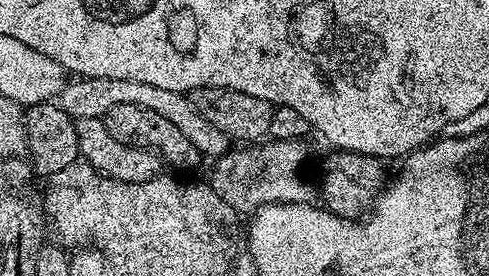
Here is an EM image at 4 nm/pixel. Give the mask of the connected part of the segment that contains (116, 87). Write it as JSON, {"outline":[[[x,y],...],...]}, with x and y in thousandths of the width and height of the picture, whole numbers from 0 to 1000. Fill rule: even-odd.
{"outline":[[[168,279],[143,290],[129,312],[125,333],[112,355],[115,377],[123,380],[137,417],[151,431],[186,431],[188,424],[213,428],[227,388],[243,388],[243,373],[268,373],[286,395],[317,402],[317,417],[333,417],[342,446],[352,446],[391,518],[399,518],[405,558],[419,554],[429,576],[454,569],[470,551],[472,514],[448,460],[431,460],[407,402],[387,370],[384,348],[376,337],[342,330],[335,315],[309,315],[309,301],[284,301],[276,286],[227,286],[225,279]]]}

